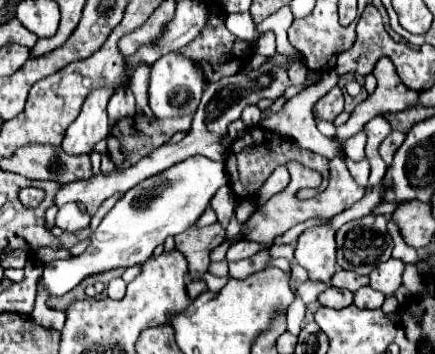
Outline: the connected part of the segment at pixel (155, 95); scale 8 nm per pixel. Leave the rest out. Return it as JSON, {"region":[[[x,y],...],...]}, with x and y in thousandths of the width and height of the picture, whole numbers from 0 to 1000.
{"region":[[[384,150],[352,178],[347,234],[343,234],[343,302],[361,336],[448,325],[467,257],[467,195],[411,150]]]}

